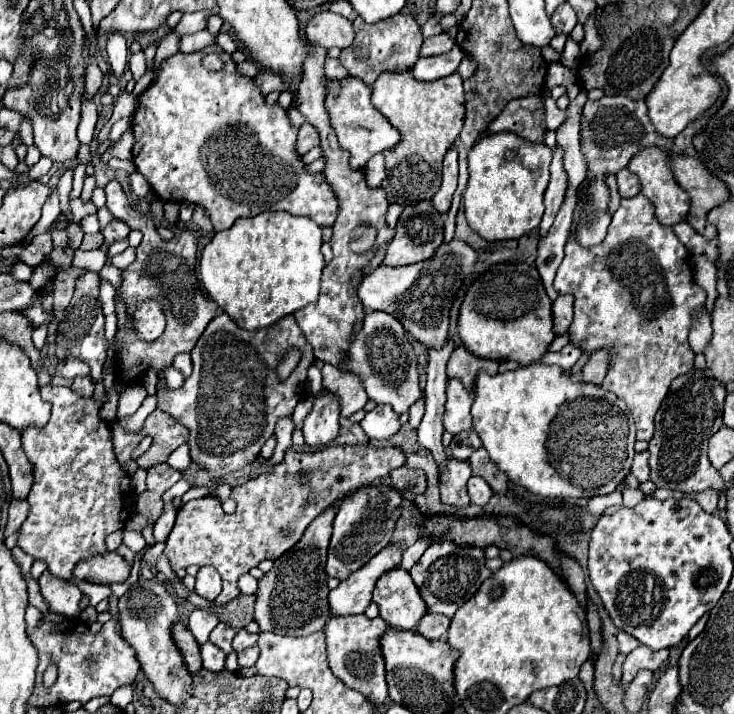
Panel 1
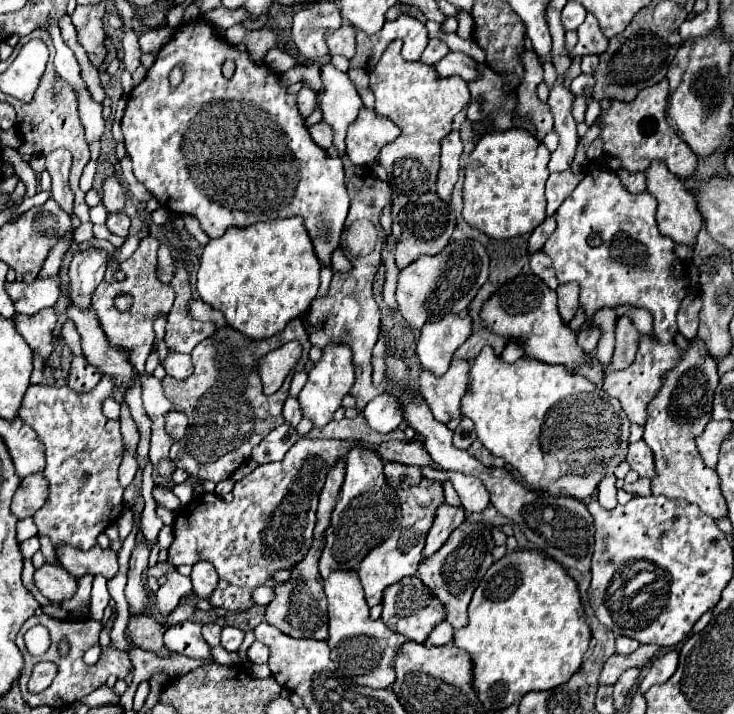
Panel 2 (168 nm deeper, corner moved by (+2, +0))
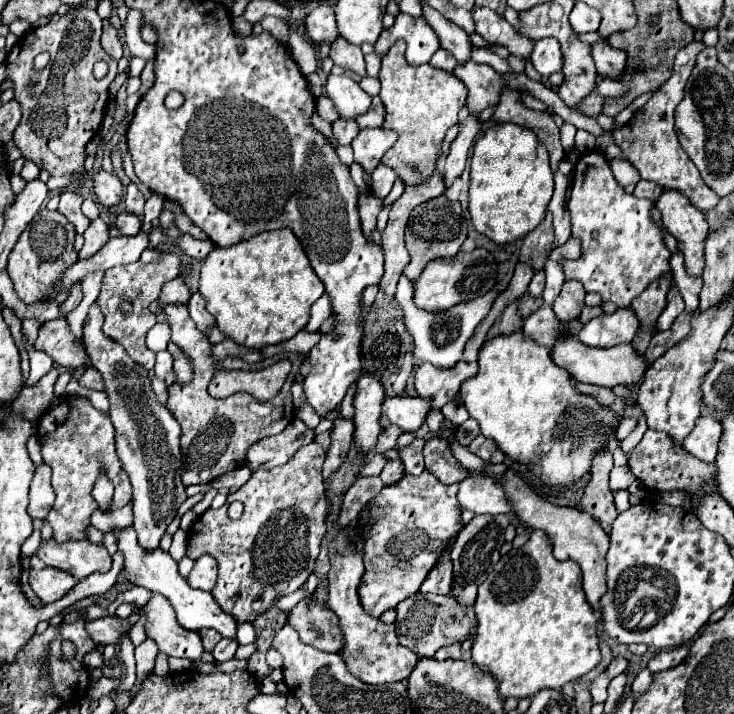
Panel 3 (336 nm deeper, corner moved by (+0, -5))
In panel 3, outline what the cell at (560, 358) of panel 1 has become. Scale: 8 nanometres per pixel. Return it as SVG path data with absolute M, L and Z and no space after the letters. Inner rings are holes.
M617 309L615 313L599 315L591 319L577 333L579 341L589 347L613 347L631 343L639 329L639 321L631 309Z

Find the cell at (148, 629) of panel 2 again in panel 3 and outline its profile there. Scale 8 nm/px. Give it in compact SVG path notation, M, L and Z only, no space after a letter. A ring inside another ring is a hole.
M107 615L103 619L95 619L95 621L87 621L87 633L91 633L91 637L101 643L101 645L121 645L121 639L129 635L131 623L129 619L123 617L115 617L115 615Z

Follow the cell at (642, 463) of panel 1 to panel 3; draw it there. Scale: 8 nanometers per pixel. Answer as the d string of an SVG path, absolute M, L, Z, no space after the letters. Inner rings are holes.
M647 429L639 445L631 451L631 459L627 463L637 479L643 481L647 489L653 491L671 491L671 489L695 489L695 485L713 485L715 479L715 465L707 465L685 449L675 449L675 443L665 435Z

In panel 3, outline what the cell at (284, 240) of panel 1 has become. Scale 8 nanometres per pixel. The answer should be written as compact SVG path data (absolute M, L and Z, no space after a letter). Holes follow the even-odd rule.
M291 229L265 231L231 247L215 247L201 267L199 291L207 301L207 311L215 317L217 327L235 343L247 349L277 345L299 333L309 321L311 305L325 293L323 283L311 269L311 263Z

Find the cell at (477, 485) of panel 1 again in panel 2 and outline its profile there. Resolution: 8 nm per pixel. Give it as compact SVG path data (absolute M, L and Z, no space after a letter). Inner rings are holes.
M430 466L422 467L423 477L436 480L437 482L451 482L455 492L461 498L461 504L465 508L467 514L473 512L481 512L489 506L489 492L487 488L481 484L481 480L473 478L473 476L465 476L465 474L457 474L457 472L445 472L445 470L435 470Z

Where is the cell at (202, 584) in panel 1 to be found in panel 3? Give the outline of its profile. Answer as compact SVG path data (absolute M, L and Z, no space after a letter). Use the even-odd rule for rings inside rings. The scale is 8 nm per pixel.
M203 555L195 561L195 567L187 579L187 583L193 589L203 589L203 591L211 591L217 583L217 561L211 559L209 555Z

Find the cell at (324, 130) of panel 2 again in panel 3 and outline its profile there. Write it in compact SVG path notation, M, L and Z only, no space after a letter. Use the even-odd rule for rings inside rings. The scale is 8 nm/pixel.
M337 119L333 123L333 137L339 145L349 145L357 133L359 133L359 125L355 121Z

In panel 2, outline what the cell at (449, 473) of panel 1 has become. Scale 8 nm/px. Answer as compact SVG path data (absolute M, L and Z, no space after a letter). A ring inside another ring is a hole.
M443 504L443 506L437 510L437 518L435 518L431 530L429 530L423 556L425 556L425 558L433 556L433 554L445 544L445 540L451 536L451 532L453 532L463 520L465 520L463 508L455 508L455 506Z

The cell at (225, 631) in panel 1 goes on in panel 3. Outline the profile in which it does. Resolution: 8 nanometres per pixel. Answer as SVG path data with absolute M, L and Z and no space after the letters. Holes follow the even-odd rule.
M201 629L199 635L201 635L201 641L205 645L205 651L213 651L213 647L221 641L221 633L215 629Z

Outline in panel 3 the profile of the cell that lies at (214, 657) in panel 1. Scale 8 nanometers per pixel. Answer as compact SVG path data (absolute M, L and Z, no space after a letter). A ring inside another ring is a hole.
M155 593L145 605L147 623L145 631L155 639L159 651L169 657L185 657L191 661L201 661L203 643L197 631L187 631L175 621L175 611L165 597Z

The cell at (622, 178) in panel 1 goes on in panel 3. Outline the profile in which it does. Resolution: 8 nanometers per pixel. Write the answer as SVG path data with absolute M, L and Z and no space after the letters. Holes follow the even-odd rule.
M639 181L637 187L635 187L635 191L633 191L633 195L635 195L635 197L645 197L645 199L649 199L649 201L655 201L661 191L663 191L663 189L661 189L655 181Z

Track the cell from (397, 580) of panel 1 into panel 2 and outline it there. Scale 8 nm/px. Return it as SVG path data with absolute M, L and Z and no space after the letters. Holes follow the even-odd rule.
M413 576L413 578L405 578L399 584L393 584L385 590L381 618L393 632L403 634L407 640L425 644L425 640L429 638L429 632L445 620L445 606L441 604L441 600L437 600L437 596L433 596L429 592L429 588L425 588L425 584L421 584L421 580L417 576Z

